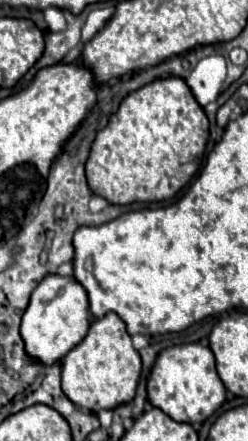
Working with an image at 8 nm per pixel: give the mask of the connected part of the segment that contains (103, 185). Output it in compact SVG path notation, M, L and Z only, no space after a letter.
M180 77L154 79L122 99L108 125L96 133L86 161L90 189L110 203L164 201L200 169L208 143L208 117Z

